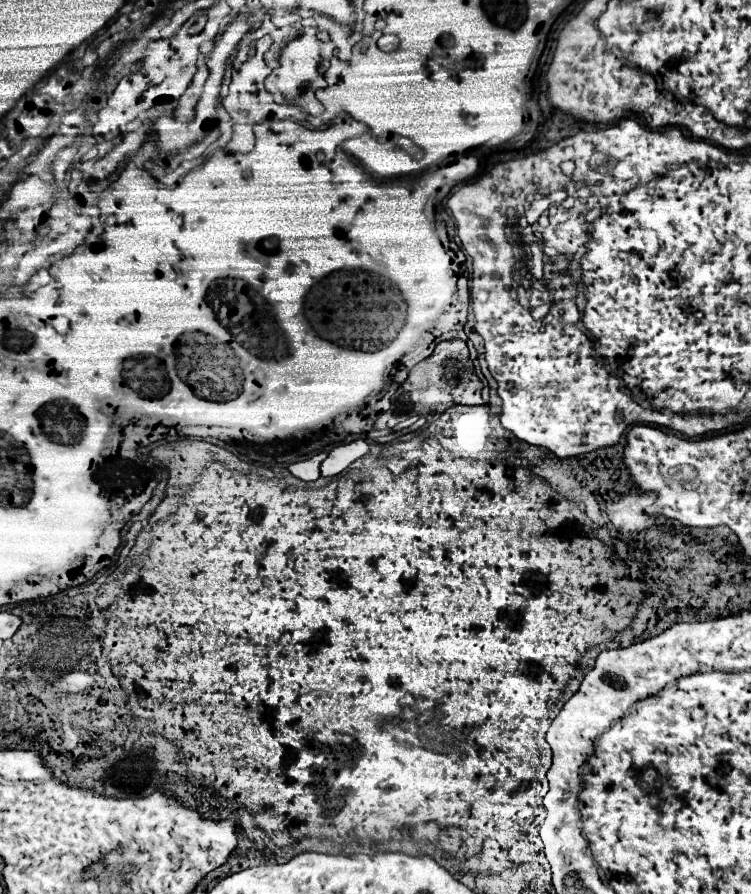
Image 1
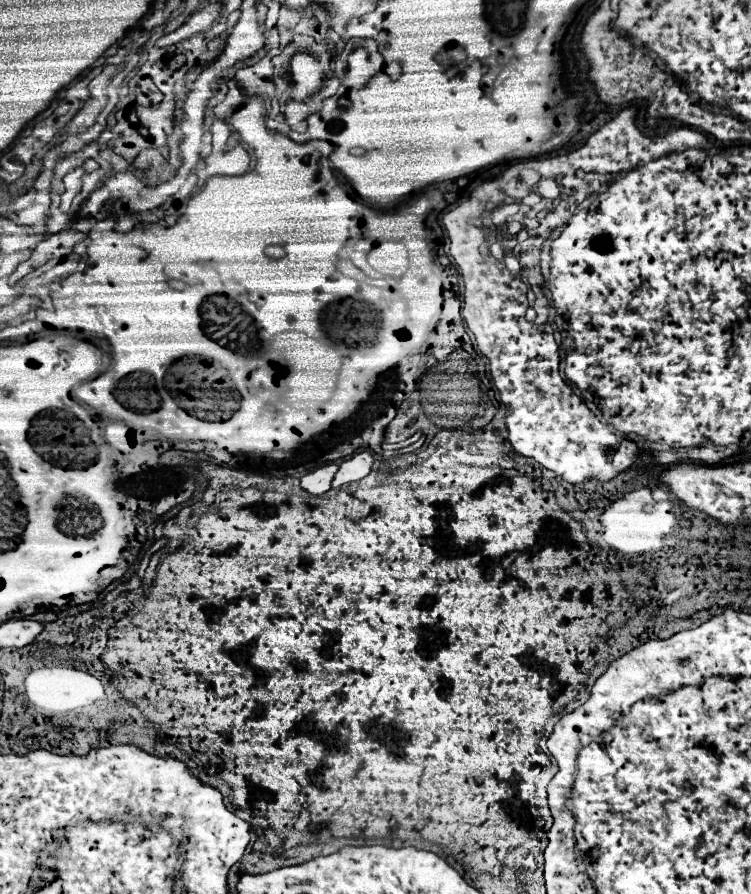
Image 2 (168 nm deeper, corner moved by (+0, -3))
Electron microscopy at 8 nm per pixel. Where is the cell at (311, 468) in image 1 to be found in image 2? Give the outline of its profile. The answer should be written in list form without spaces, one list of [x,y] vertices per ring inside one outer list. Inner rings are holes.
[[[326,463],[326,465],[306,473],[300,479],[300,485],[302,485],[302,489],[310,491],[312,495],[322,495],[322,493],[326,493],[330,489],[330,481],[332,481],[336,471],[338,471],[336,463]]]

